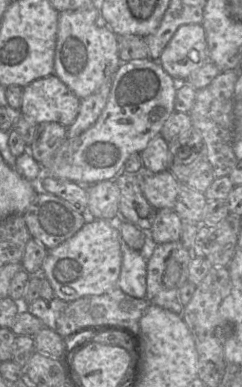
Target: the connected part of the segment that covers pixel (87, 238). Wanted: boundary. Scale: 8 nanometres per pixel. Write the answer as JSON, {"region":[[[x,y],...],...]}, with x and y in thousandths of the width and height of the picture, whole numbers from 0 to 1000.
{"region":[[[450,568],[351,576],[293,615],[194,646],[169,711],[207,729],[227,767],[306,778],[347,765],[417,762],[483,739],[504,687],[496,597]]]}

